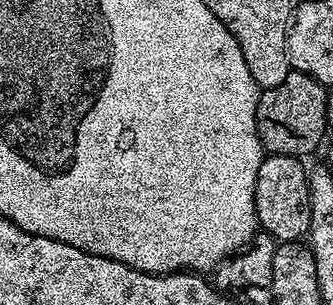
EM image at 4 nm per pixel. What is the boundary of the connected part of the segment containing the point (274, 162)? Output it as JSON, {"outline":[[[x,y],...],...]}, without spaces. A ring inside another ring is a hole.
{"outline":[[[268,153],[258,165],[258,173],[254,181],[256,222],[259,230],[276,240],[277,244],[303,240],[310,231],[309,172],[300,163],[303,162],[294,155]]]}

